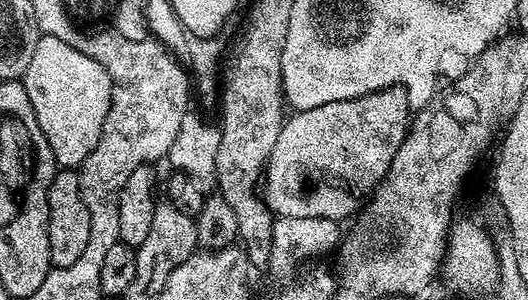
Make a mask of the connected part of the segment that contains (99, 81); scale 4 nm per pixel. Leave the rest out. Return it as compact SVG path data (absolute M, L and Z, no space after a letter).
M42 34L36 44L36 52L32 52L32 60L20 80L24 88L28 88L32 109L36 112L36 124L40 124L40 132L44 132L44 140L48 140L48 148L52 148L52 156L56 156L59 167L81 167L82 161L89 156L92 148L96 148L104 132L104 122L108 120L112 104L112 80L104 64L92 60L92 56L84 56L84 52L72 44L56 40L56 36Z

